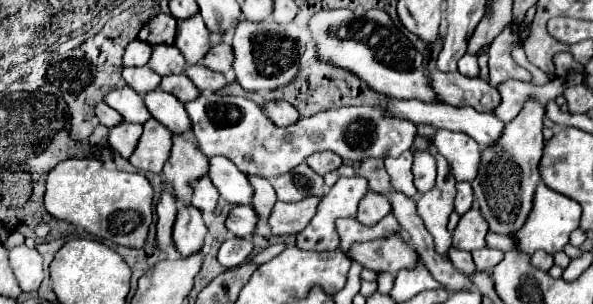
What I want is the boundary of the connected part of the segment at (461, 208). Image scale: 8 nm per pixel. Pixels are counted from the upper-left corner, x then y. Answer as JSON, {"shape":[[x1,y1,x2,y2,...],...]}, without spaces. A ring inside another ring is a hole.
{"shape":[[457,183,457,197,455,197,455,211,459,215,467,213,473,203,473,189,471,183]]}

